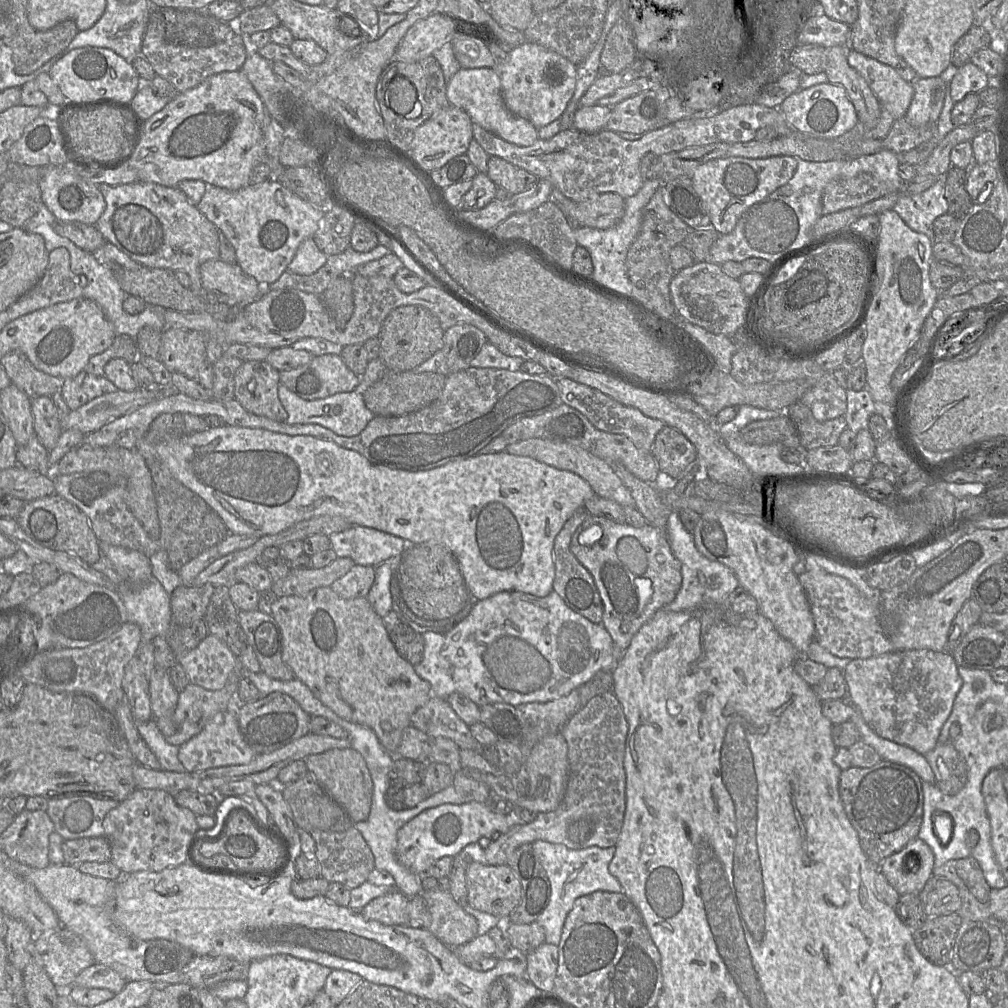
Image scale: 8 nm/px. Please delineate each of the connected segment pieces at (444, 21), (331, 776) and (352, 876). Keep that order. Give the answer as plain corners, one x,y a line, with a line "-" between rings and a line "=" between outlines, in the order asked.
436,12
417,21
407,30
394,60
410,63
432,56
435,50
453,40
455,20
443,12
=
331,749
320,754
310,755
304,759
310,772
321,788
348,814
352,822
368,819
372,799
373,782
362,755
352,749
=
353,826
341,832
312,830
309,832
316,843
314,857
320,867
320,876
329,882
343,884
349,890
367,881
375,868
373,853
362,834

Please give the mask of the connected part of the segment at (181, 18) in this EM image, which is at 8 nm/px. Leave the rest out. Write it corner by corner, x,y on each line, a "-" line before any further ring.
169,7
158,8
150,13
143,36
141,54
149,61
156,75
168,80
178,92
199,85
211,75
239,71
246,59
243,38
238,30
238,19
226,23
210,15
207,9

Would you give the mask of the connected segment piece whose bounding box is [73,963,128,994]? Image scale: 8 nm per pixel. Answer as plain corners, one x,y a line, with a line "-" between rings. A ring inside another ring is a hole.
94,963
76,977
73,985
83,988
108,989
118,994
127,983
128,982
113,969
103,964

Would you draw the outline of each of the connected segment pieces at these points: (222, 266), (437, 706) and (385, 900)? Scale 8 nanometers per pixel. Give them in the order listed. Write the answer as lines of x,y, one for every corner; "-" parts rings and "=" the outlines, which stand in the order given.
220,259
204,262
200,266
202,287
214,292
218,301
229,306
245,307
263,294
264,287
246,274
239,265
=
432,696
429,701
411,716
411,726
422,731
430,738
448,738
460,749
471,750
478,742
470,727
456,714
450,704
=
394,888
387,894
371,900
361,910
363,917
384,925
408,924
409,897

